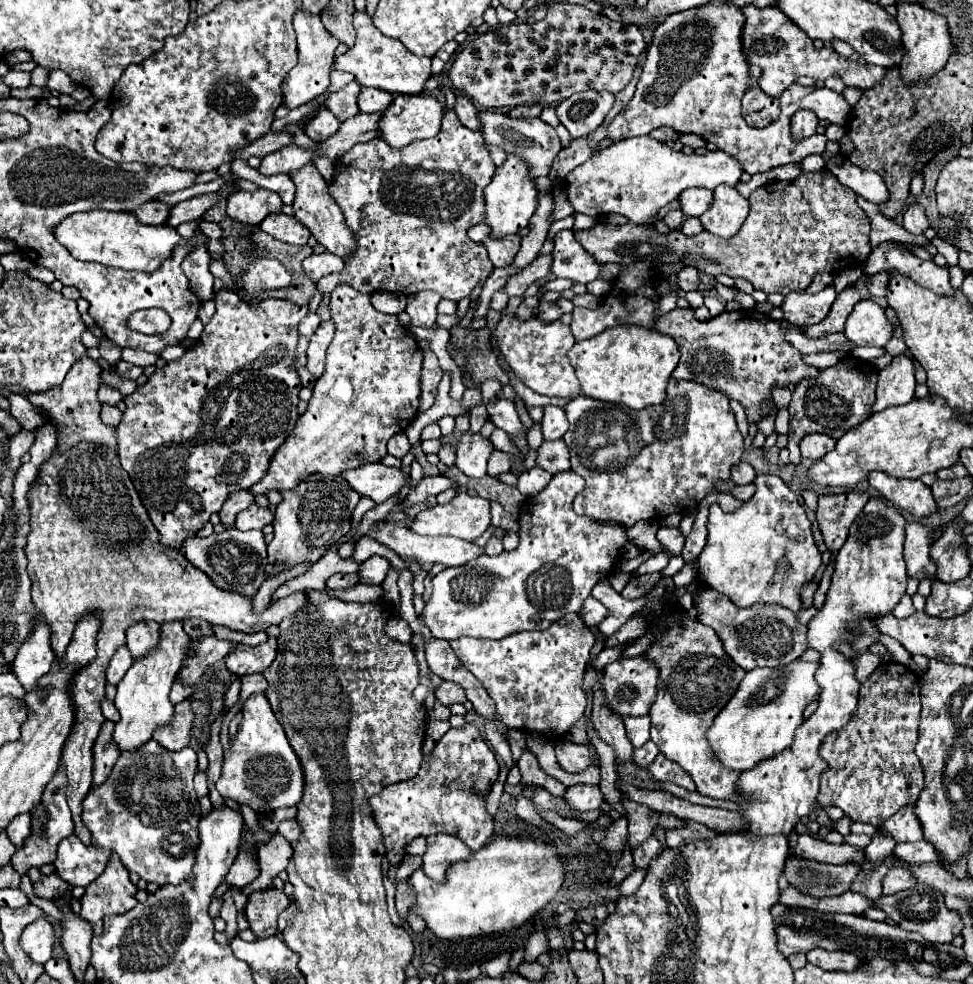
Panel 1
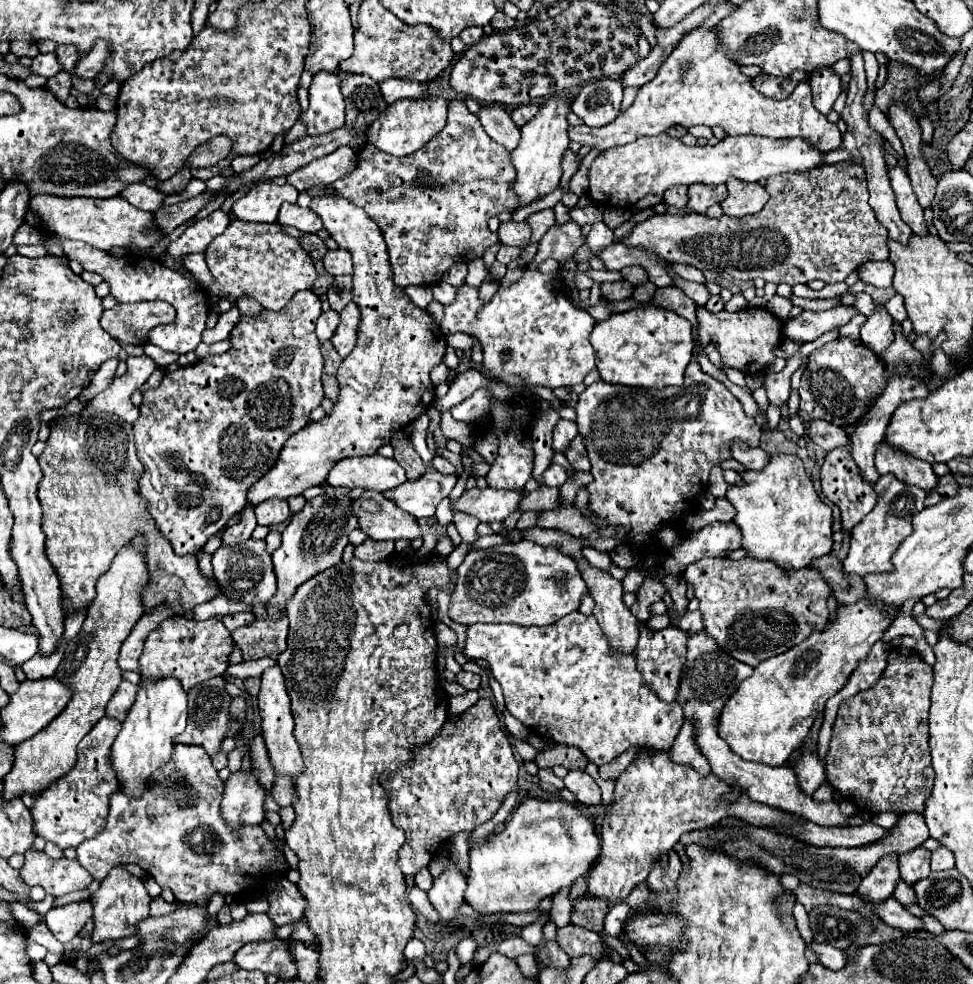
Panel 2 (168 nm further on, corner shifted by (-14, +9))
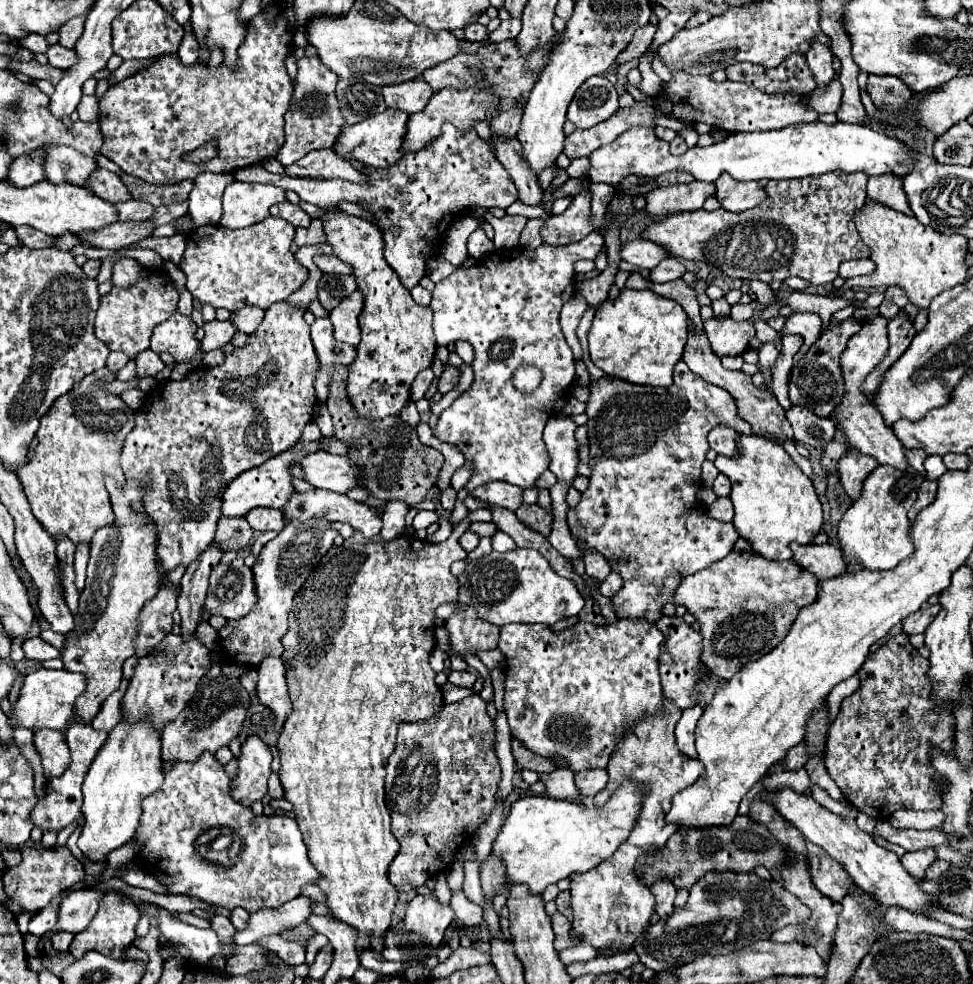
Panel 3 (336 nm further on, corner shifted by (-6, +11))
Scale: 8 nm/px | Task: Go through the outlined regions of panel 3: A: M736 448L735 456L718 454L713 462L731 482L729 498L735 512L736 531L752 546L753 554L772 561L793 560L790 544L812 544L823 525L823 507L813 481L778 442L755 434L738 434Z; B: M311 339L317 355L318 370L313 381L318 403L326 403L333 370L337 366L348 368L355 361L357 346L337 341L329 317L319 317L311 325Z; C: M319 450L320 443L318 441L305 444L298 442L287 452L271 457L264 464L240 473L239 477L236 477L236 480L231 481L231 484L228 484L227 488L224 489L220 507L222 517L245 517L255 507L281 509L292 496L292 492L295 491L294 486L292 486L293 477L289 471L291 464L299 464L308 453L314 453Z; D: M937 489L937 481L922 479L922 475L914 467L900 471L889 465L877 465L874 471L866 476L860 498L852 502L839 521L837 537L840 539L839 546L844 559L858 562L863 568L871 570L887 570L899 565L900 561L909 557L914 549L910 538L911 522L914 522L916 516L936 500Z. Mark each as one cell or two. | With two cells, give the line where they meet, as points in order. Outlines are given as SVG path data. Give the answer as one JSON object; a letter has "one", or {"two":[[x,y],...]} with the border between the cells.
{"A":"one","B":"one","C":"one","D":{"two":[[925,480],[919,486],[915,502],[907,512],[910,522]]}}

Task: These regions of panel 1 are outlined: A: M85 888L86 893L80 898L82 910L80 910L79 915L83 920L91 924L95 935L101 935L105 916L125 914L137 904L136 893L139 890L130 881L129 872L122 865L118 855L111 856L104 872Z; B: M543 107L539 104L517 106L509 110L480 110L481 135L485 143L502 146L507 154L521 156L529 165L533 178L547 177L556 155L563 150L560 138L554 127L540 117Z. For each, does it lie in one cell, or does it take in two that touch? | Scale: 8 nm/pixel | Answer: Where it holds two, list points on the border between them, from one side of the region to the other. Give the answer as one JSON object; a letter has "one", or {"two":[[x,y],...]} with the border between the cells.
{"A":"one","B":{"two":[[506,110],[505,112],[513,118],[538,117]]}}

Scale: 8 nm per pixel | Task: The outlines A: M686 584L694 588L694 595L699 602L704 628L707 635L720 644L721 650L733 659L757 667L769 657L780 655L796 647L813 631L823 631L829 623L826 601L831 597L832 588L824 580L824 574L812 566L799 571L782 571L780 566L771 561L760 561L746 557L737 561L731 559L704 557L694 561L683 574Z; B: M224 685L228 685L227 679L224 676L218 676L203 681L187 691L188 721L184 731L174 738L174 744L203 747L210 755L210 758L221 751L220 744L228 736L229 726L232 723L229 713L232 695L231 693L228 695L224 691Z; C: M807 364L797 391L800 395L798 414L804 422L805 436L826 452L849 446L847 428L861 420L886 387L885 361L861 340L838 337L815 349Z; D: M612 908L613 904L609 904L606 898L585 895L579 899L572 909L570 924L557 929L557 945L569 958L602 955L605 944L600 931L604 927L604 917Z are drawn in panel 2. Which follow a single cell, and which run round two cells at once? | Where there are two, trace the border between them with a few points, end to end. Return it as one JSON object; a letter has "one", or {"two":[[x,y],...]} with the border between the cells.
{"A":"one","B":"one","C":{"two":[[806,426],[810,420],[820,418],[846,430]]},"D":{"two":[[571,921],[573,924],[583,926],[599,934]]}}

